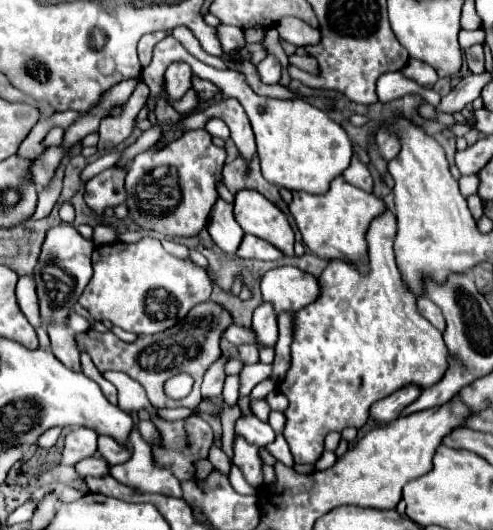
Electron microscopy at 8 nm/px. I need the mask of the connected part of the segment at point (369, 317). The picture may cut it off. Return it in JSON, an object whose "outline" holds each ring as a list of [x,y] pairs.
{"outline":[[[386,208],[380,216],[376,216],[376,220],[372,220],[366,232],[368,272],[362,274],[354,264],[346,264],[344,260],[332,260],[318,278],[322,286],[320,298],[294,314],[290,346],[292,366],[278,390],[290,400],[290,406],[284,412],[284,436],[296,464],[314,464],[324,452],[324,436],[328,432],[344,430],[346,426],[362,428],[368,420],[368,408],[376,400],[408,384],[416,384],[422,390],[430,388],[432,384],[440,382],[442,374],[448,370],[448,360],[452,354],[442,340],[442,332],[416,312],[416,298],[410,288],[406,288],[396,264],[394,238],[396,216]]]}

